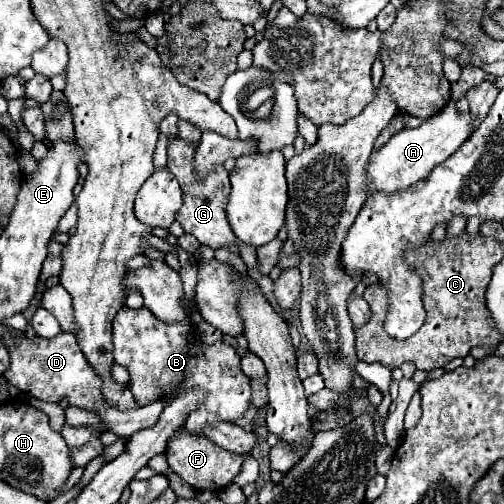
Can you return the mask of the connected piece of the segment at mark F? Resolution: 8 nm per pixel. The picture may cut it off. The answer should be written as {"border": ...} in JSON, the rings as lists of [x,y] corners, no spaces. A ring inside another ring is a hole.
{"border":[[[183,430],[179,436],[173,436],[167,442],[165,456],[167,456],[171,470],[175,474],[179,474],[187,484],[191,484],[197,492],[203,492],[203,490],[219,492],[221,488],[229,486],[233,482],[233,478],[239,474],[241,464],[243,464],[243,456],[227,452],[225,448],[213,444],[209,438],[199,436],[199,434],[191,434],[187,430]]]}

